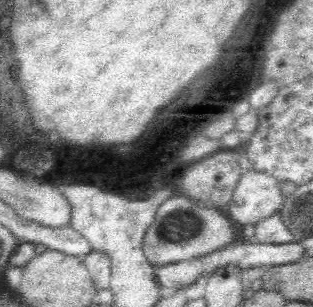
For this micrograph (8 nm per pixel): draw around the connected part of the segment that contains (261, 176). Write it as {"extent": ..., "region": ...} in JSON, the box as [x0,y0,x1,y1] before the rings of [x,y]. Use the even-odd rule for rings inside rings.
{"extent":[226,169,282,227],"region":[[[248,169],[240,174],[226,213],[240,227],[255,226],[282,207],[279,183],[264,171]]]}

